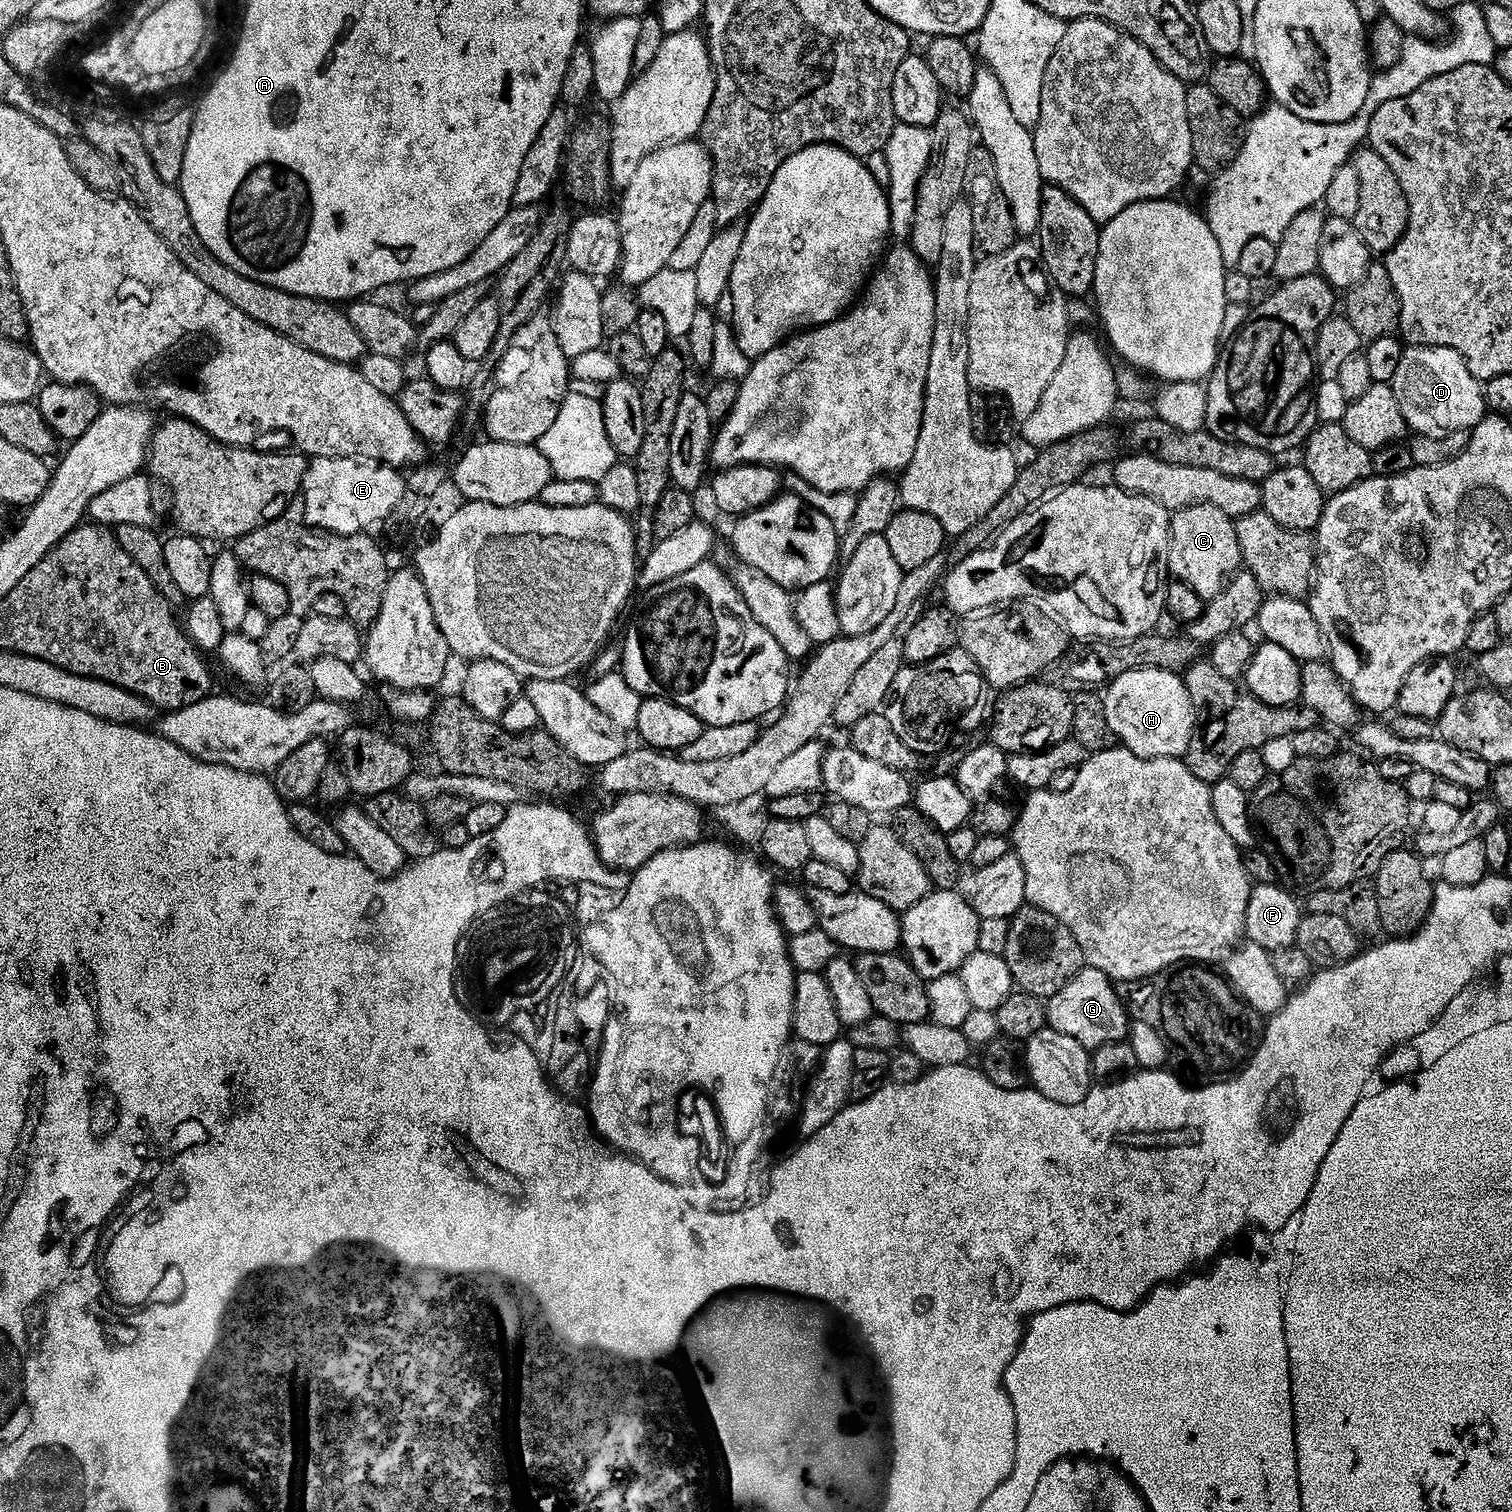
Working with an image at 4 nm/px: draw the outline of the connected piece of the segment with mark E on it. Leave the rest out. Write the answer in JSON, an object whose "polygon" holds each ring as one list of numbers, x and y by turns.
{"polygon":[[340,456,339,458,328,458,332,460,320,460,311,465,306,477,306,498,308,522,319,529,327,529,332,533,340,533,343,536,363,533,371,529,371,524,379,520,387,521,398,502,404,497,406,487,405,477,399,476,397,469,392,466,385,466,375,458,362,456]]}

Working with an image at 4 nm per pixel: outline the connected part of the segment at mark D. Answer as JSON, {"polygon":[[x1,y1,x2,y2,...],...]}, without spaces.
{"polygon":[[1405,347,1394,377,1394,387,1404,405,1404,416,1413,433,1420,434,1428,429,1444,434,1472,430,1485,418,1486,405,1481,381,1469,370,1463,355,1455,347,1452,348]]}

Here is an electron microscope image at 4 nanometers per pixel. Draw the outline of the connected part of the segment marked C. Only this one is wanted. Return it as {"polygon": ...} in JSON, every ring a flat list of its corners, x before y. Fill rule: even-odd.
{"polygon":[[1196,504,1177,511,1172,516,1171,575,1189,584,1199,596,1211,598,1218,595,1242,568,1236,526,1233,517,1213,504]]}

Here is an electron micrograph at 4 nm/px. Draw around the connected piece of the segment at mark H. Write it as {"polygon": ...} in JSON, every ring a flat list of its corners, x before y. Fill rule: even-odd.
{"polygon":[[1131,668,1129,672,1121,672,1111,681,1106,699,1105,710,1111,731,1121,736,1123,743,1132,751,1140,753,1145,758,1154,756,1183,757,1191,749,1194,733,1198,728,1196,707,1192,704,1192,696,1188,692,1188,685,1183,675,1175,671,1162,668]]}

